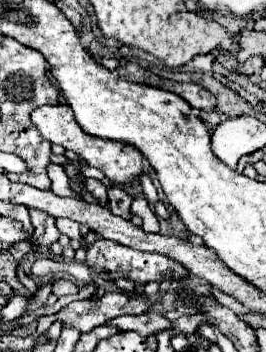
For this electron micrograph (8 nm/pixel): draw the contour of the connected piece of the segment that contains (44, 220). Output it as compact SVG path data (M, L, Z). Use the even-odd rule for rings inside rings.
M30 210L30 218L34 224L34 236L32 236L32 250L30 254L38 254L38 248L50 248L58 238L60 230L56 228L56 220L44 212Z

